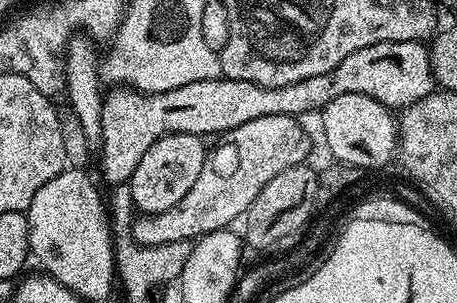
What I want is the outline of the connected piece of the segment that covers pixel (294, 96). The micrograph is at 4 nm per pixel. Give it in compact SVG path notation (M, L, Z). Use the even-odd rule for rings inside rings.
M390 41L389 43L373 43L373 47L361 47L361 51L353 51L353 55L345 55L333 71L325 71L325 75L313 75L313 79L301 79L301 83L289 83L289 87L261 87L257 83L245 83L228 77L214 77L197 83L185 83L185 87L177 87L168 93L140 93L130 87L111 87L103 98L104 145L101 152L103 162L99 169L108 181L108 186L130 182L133 171L137 171L137 163L141 163L145 151L153 147L155 141L168 137L170 133L193 133L196 135L222 135L233 127L241 127L241 123L249 123L249 119L261 119L265 115L289 115L302 118L303 113L322 111L337 95L369 95L377 99L377 103L386 105L392 111L401 111L407 106L425 99L436 88L435 76L431 70L431 55L428 46L421 41Z

